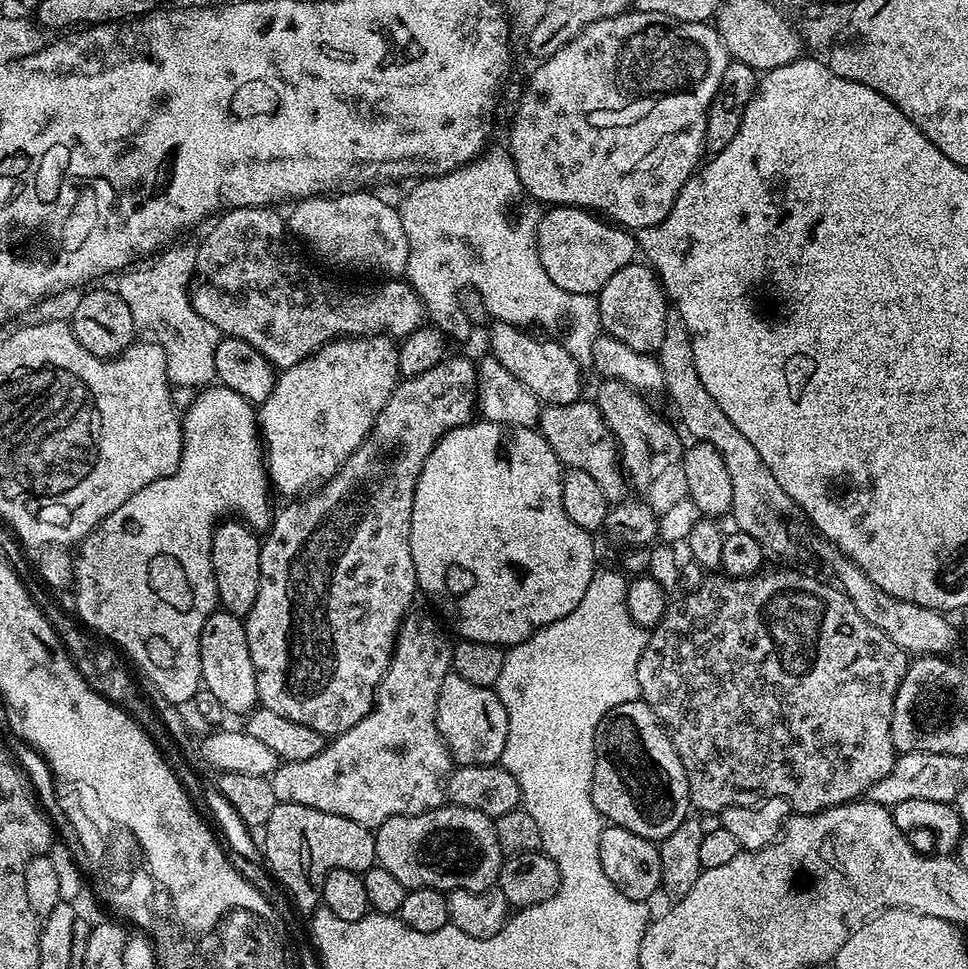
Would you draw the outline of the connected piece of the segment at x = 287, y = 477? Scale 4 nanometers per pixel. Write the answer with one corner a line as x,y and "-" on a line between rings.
383,334
329,339
294,366
283,369
277,375
271,394
258,408
258,431
266,453
266,471
271,487
288,496
284,498
296,498
317,482
335,476
349,456
369,439
374,423
372,411
395,387
398,369
397,345

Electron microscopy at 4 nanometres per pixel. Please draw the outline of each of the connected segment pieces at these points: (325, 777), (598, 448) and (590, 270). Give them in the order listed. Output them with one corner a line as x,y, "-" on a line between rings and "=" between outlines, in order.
405,615
401,623
400,631
396,634
396,642
392,650
392,659
388,661
388,668
380,680
380,687
376,690
376,699
373,706
362,718
362,722
358,722
350,730
340,733
331,742
325,743
323,750
318,754
314,754
314,758
306,758
302,762
290,762
286,760
277,763
276,768
273,769
270,775
270,779
272,781
272,789
279,803
301,804
302,806
310,806
314,810
338,814
342,818
350,818
354,822
358,822
362,826
373,830
390,816
409,816
410,814
424,812
427,808
439,808
441,804
445,803
446,777
450,771
450,763
448,764
450,749
436,725
436,702
438,700
440,684
445,676
449,675
452,666
452,650
450,640
444,637
444,632
436,625
434,617
412,615
=
587,398
569,404
545,403
540,410
538,431
544,435
561,465
586,470
586,474
590,474
590,478
594,478
594,482
602,486
602,494
606,494
609,501
616,502
621,499
620,491
624,488
625,473
618,459
616,441
605,426
600,407
596,403
=
552,206
545,212
548,213
534,224
536,253
542,266
546,266
546,274
550,274
550,278
554,278
554,282
558,282
558,286
562,286
570,294
597,293
609,273
616,271
623,264
633,263
634,240
633,237
632,240
628,237
631,235
623,227
613,226
607,219
575,206

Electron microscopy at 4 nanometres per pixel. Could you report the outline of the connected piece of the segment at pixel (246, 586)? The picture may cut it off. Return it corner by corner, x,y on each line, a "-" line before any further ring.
236,518
225,519
212,529
210,571
216,583
216,599
223,611
243,618
247,616
250,606
254,606
260,577
261,543
261,537

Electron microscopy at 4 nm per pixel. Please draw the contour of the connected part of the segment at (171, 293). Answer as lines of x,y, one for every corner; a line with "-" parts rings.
165,247
147,262
125,271
119,277
121,280
118,291
122,302
128,304
133,320
139,322
146,331
160,336
156,338
164,350
169,381
177,389
180,387
200,390
216,380
214,350
218,350
222,334
214,326
210,326
206,318
199,316
192,303
188,301
188,284
192,281
194,252
191,247
176,247

